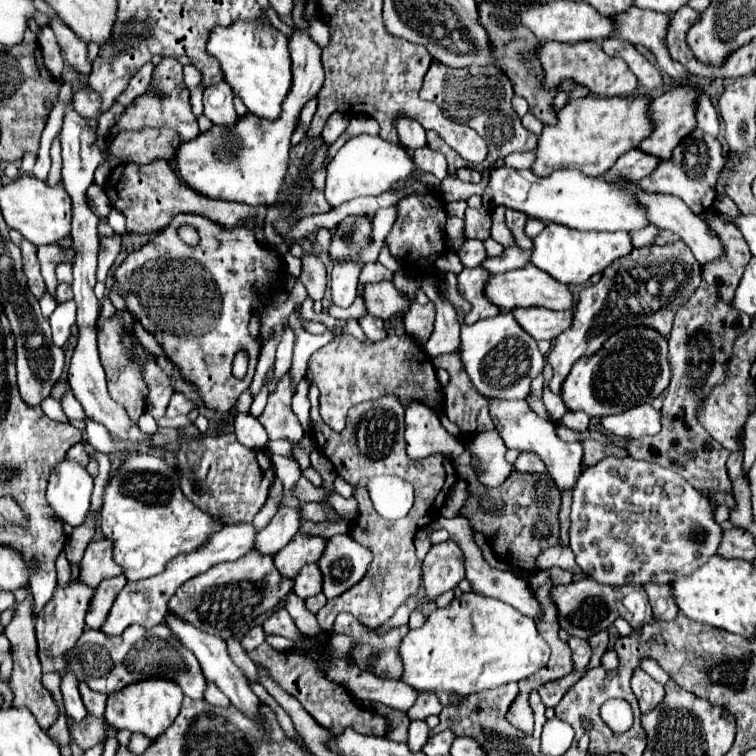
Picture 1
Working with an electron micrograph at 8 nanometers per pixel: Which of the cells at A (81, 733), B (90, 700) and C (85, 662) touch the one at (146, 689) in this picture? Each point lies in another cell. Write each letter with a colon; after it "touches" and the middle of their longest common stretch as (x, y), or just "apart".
A: touches (106, 721)
B: touches (104, 705)
C: touches (151, 677)

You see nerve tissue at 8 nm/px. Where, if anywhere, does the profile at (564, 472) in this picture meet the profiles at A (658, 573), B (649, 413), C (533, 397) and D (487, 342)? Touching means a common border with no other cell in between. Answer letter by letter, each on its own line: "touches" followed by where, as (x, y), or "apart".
A: touches (578, 478)
B: apart
C: touches (535, 412)
D: touches (506, 399)

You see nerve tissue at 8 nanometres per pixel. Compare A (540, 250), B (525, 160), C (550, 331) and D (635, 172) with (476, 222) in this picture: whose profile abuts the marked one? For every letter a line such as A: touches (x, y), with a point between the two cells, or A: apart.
A: apart
B: apart
C: apart
D: apart

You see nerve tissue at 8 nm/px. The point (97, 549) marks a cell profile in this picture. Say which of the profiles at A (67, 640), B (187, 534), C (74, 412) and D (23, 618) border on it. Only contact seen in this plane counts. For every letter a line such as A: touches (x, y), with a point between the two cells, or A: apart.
A: touches (82, 580)
B: touches (113, 555)
C: apart
D: apart

